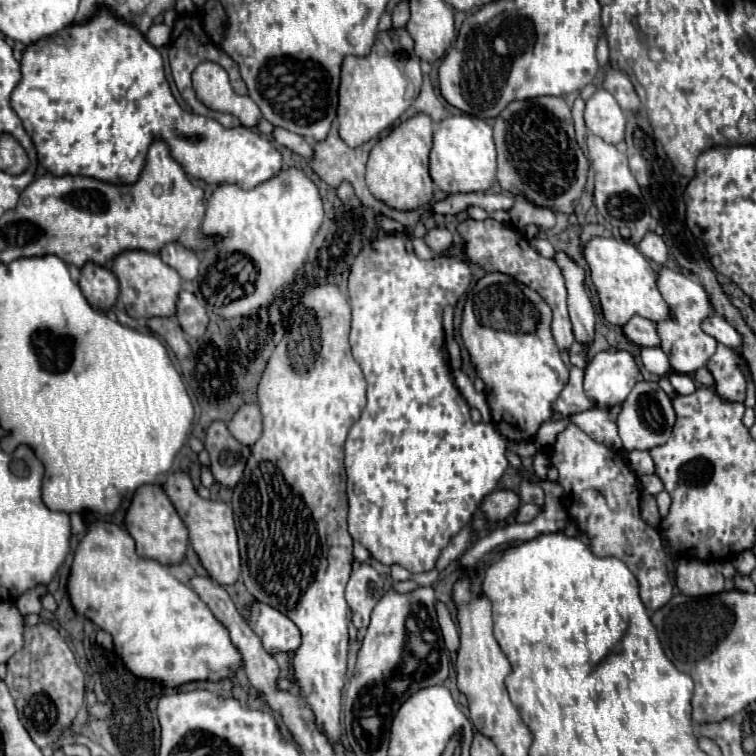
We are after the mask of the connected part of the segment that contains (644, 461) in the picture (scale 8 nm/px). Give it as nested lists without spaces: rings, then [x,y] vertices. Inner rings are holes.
[[[639,451],[639,453],[627,453],[627,457],[629,457],[629,463],[631,463],[637,477],[655,473],[655,461],[651,459],[651,453]]]

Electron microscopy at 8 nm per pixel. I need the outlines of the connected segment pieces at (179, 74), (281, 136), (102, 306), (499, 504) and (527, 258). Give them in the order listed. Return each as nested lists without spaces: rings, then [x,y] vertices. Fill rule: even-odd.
[[[179,15],[177,21],[175,21],[175,27],[173,27],[173,35],[171,35],[171,43],[167,45],[169,49],[169,63],[171,63],[171,71],[173,71],[173,79],[175,79],[175,85],[177,89],[181,91],[183,95],[183,83],[191,83],[191,73],[193,69],[197,67],[197,63],[201,61],[213,61],[213,63],[219,63],[223,65],[223,69],[229,73],[229,79],[231,79],[231,87],[239,93],[239,95],[245,95],[247,93],[247,87],[239,75],[239,69],[235,65],[235,61],[225,55],[221,49],[217,49],[217,45],[213,45],[209,41],[209,37],[205,35],[205,31],[201,29],[201,21],[197,17],[189,17],[189,15]]]
[[[275,127],[275,129],[273,129],[273,137],[275,137],[277,143],[289,147],[291,151],[295,151],[297,155],[301,155],[301,157],[305,157],[305,159],[309,159],[309,157],[313,155],[313,147],[311,147],[301,135],[297,135],[297,133],[293,133],[293,131],[287,131],[287,129],[283,129],[283,127]]]
[[[87,261],[81,267],[79,287],[83,295],[87,297],[87,301],[99,311],[109,309],[117,301],[117,295],[119,295],[119,283],[113,271],[93,261]]]
[[[499,489],[483,497],[481,511],[487,517],[487,521],[503,521],[507,519],[515,509],[519,507],[519,497],[513,491]]]
[[[467,219],[459,225],[459,233],[467,239],[467,257],[469,257],[469,261],[481,265],[485,271],[499,271],[499,273],[515,277],[517,281],[521,281],[527,287],[531,287],[533,291],[537,291],[549,303],[549,307],[553,309],[553,325],[551,325],[553,337],[555,337],[557,345],[561,349],[569,347],[575,341],[573,331],[571,331],[569,311],[567,311],[565,277],[563,277],[559,265],[553,259],[545,259],[535,249],[531,249],[527,239],[523,237],[523,233],[519,229],[497,223],[493,219],[485,219],[485,221]]]

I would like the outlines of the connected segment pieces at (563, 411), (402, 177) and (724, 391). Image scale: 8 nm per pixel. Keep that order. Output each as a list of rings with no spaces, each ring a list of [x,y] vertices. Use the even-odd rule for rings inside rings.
[[[569,350],[561,351],[562,360],[569,365],[571,369],[571,377],[569,377],[569,383],[565,385],[563,393],[559,395],[559,401],[555,401],[555,413],[557,415],[575,415],[575,413],[583,413],[587,409],[593,409],[595,407],[595,401],[589,399],[583,391],[583,369],[579,367],[573,367],[570,361]]]
[[[417,113],[399,123],[389,135],[381,137],[367,161],[367,187],[371,193],[395,209],[419,209],[433,199],[433,181],[429,177],[429,151],[431,151],[433,121],[425,113]]]
[[[719,343],[707,369],[715,379],[715,391],[719,397],[739,403],[745,401],[745,379],[737,369],[737,355],[729,347]]]

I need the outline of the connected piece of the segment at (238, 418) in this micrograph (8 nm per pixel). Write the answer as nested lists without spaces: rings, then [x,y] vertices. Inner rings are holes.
[[[245,403],[227,425],[229,433],[241,445],[253,445],[261,437],[261,411],[255,403]]]

